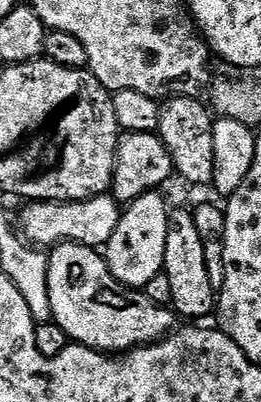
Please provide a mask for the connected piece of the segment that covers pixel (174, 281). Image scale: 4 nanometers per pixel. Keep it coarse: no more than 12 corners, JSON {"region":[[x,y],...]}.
{"region":[[193,211],[170,213],[162,271],[179,317],[216,308]]}

